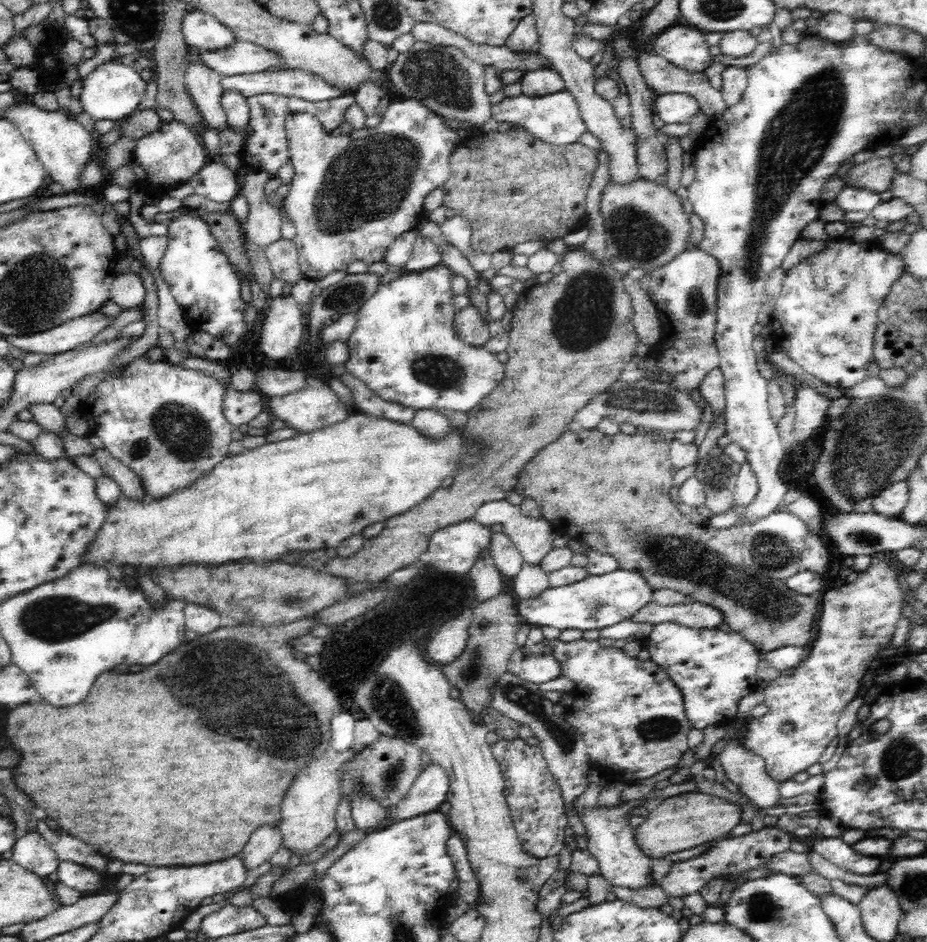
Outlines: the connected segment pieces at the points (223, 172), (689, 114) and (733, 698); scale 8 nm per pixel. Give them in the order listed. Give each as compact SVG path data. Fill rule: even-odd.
M219 159L208 162L186 184L192 185L194 193L202 199L214 202L231 202L238 197L239 184L237 181L237 167L226 166Z
M668 93L656 94L654 98L654 112L664 123L667 124L689 124L700 112L698 101L686 94Z
M662 623L653 627L652 633L646 639L640 640L642 647L650 653L651 662L664 670L668 678L682 691L684 710L691 726L702 730L707 728L708 724L727 724L728 718L734 719L740 700L758 686L757 669L761 661L754 644L746 641L740 634L725 630L724 627L694 630L674 623Z

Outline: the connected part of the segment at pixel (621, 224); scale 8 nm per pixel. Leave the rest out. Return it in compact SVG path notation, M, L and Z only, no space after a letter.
M642 177L632 184L615 184L610 182L602 190L600 212L604 219L606 247L608 253L616 260L626 261L633 268L652 270L664 266L686 251L689 243L690 221L689 214L682 209L682 200L674 192L662 185Z

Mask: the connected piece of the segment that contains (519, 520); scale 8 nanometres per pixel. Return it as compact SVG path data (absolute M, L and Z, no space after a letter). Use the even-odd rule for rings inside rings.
M507 499L486 502L478 508L474 514L474 521L485 527L491 527L493 524L502 524L503 532L515 544L515 547L521 552L523 562L531 565L538 565L542 558L553 549L552 540L556 538L557 531L544 518L532 519L522 514L520 505L511 504Z

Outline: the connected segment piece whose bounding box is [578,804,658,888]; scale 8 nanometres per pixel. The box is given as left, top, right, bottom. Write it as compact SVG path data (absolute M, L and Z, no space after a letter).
M628 804L621 806L590 806L583 807L579 811L585 829L587 830L587 849L598 861L599 872L611 886L623 886L624 888L644 888L658 882L652 878L652 859L638 848L633 830L628 819Z

